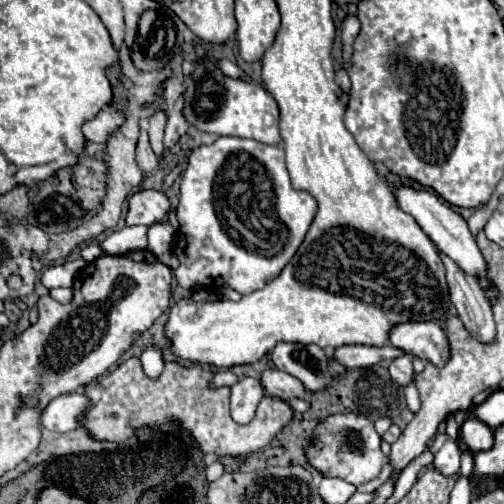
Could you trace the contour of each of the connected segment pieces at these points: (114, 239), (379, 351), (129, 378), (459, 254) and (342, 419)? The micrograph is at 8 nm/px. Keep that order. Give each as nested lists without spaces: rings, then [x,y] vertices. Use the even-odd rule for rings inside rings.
[[[131,226],[131,228],[117,230],[117,232],[109,234],[101,244],[89,244],[83,250],[83,258],[93,262],[103,254],[119,256],[119,254],[127,254],[127,252],[145,250],[147,248],[147,234],[145,232],[147,232],[147,226]]]
[[[341,346],[335,348],[333,358],[343,364],[347,370],[351,368],[367,368],[373,366],[381,360],[391,360],[397,358],[405,352],[401,352],[399,348],[393,346],[383,346],[383,348],[375,348],[375,346]]]
[[[129,358],[113,372],[103,376],[97,384],[85,386],[85,394],[91,398],[91,408],[85,418],[85,426],[97,440],[123,442],[137,426],[153,426],[167,432],[171,422],[179,422],[199,442],[203,454],[217,456],[247,456],[265,448],[289,420],[293,410],[285,400],[263,396],[257,414],[251,424],[241,426],[233,422],[229,414],[231,388],[211,388],[211,370],[191,364],[183,366],[179,360],[165,362],[159,378],[149,378],[143,372],[139,358]]]
[[[401,184],[401,186],[391,186],[391,190],[393,190],[393,194],[395,194],[397,206],[399,206],[403,212],[411,214],[411,216],[417,220],[417,224],[423,228],[423,232],[435,242],[435,246],[437,246],[443,254],[447,254],[465,274],[473,276],[473,278],[479,282],[479,288],[483,290],[485,298],[487,298],[489,302],[499,300],[497,288],[495,288],[493,282],[487,278],[485,256],[481,256],[481,250],[479,250],[479,246],[477,246],[477,240],[475,240],[475,236],[471,234],[471,230],[469,230],[465,218],[463,218],[459,212],[455,212],[449,204],[445,204],[433,190],[427,190],[427,188],[421,188],[421,190],[419,190],[419,188],[413,188],[413,186],[403,186],[403,184]]]
[[[335,414],[319,422],[315,428],[315,438],[307,446],[305,454],[309,464],[325,476],[339,476],[355,486],[361,486],[379,476],[387,456],[381,452],[381,436],[377,434],[373,422],[357,414]]]

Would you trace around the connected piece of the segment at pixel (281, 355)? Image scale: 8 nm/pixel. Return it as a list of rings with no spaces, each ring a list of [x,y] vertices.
[[[281,342],[273,348],[271,360],[275,368],[299,378],[309,392],[319,392],[331,382],[329,358],[315,344]]]

